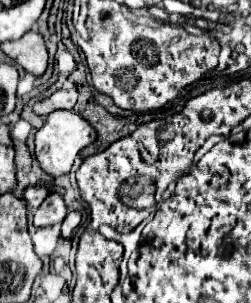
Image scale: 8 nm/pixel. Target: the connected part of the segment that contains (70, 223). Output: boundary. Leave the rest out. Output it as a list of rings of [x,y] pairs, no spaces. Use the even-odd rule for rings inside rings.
[[[70,212],[62,222],[62,238],[70,238],[72,230],[80,224],[80,212]]]

